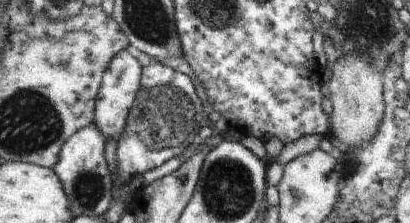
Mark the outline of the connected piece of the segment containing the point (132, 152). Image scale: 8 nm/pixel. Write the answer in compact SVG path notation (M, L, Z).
M158 62L141 67L140 88L122 136L117 140L118 174L122 183L158 168L173 156L182 154L190 144L200 143L199 130L207 120L202 101L188 75Z

